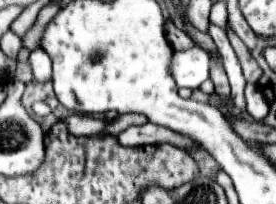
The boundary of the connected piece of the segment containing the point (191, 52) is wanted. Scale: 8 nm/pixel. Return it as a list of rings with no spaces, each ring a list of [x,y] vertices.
[[[192,46],[188,50],[174,50],[172,54],[172,78],[178,86],[198,88],[204,80],[210,78],[210,56]]]

